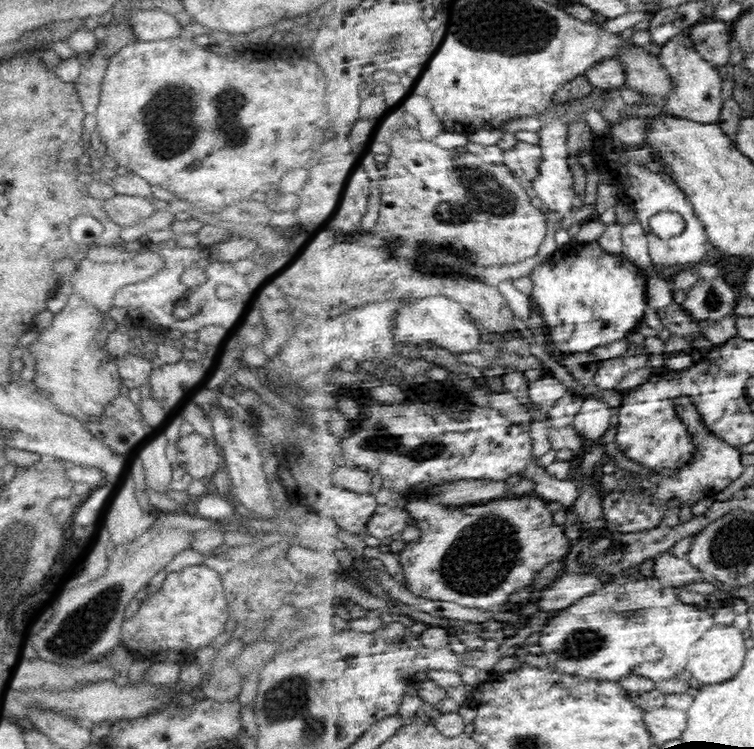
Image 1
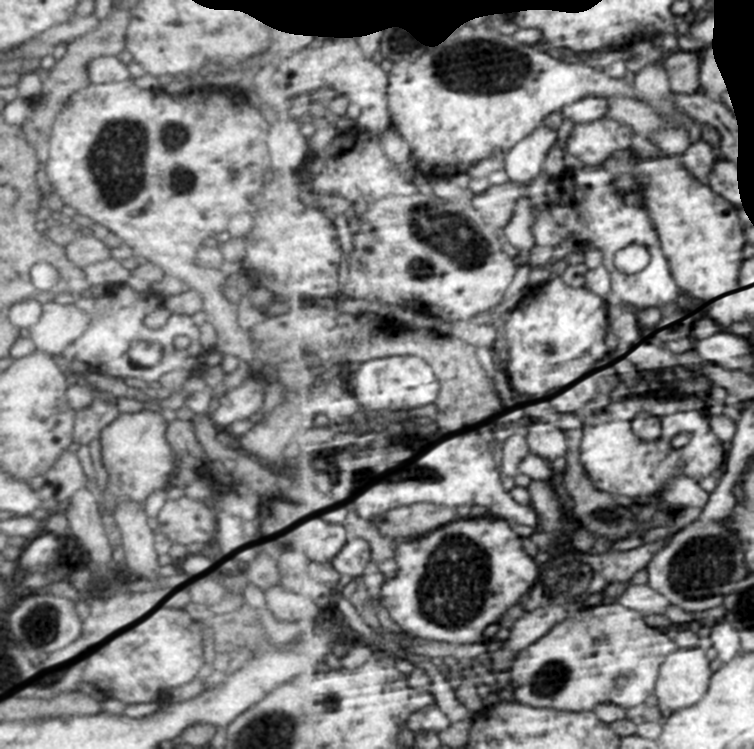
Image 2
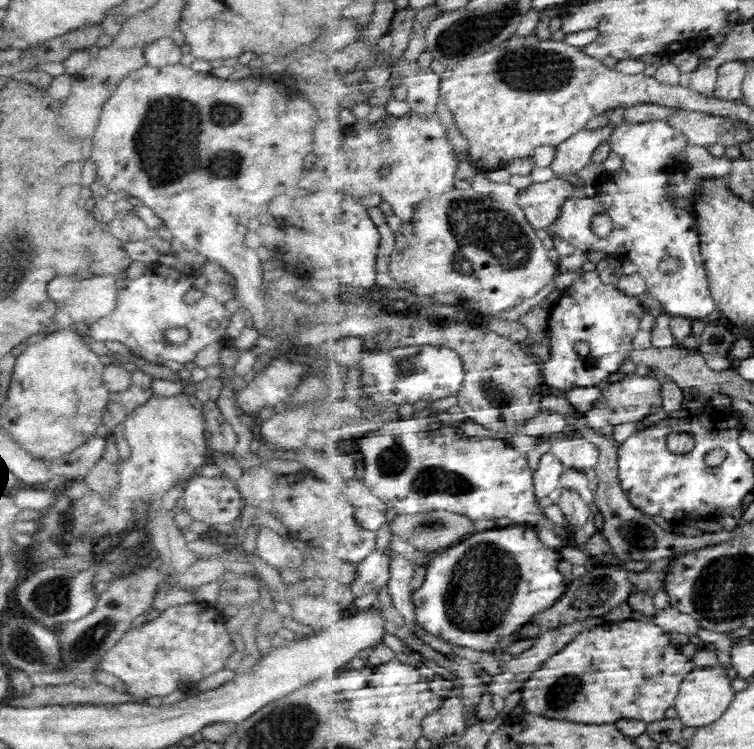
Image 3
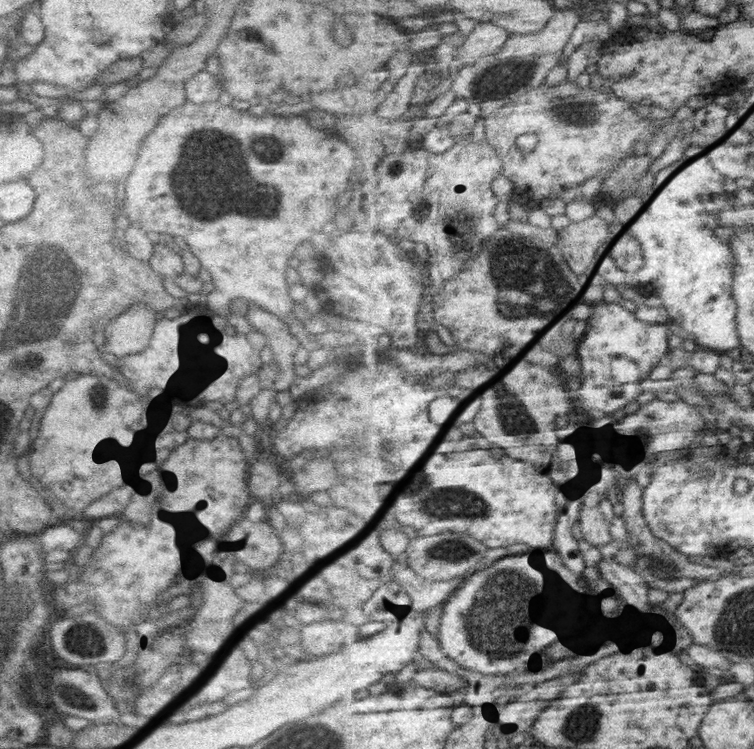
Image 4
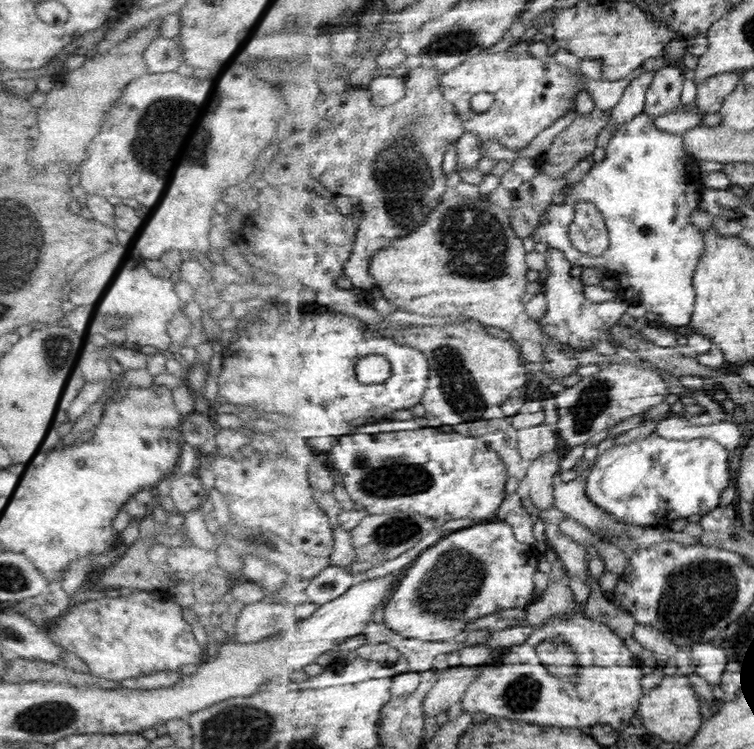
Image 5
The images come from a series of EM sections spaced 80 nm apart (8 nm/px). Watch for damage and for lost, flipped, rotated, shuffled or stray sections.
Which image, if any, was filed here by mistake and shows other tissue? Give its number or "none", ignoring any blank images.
none

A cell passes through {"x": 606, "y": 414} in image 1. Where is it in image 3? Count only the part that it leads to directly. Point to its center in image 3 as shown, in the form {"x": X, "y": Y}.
{"x": 577, "y": 453}

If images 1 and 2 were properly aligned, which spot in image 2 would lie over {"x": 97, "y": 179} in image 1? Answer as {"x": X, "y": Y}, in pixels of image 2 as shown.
{"x": 54, "y": 224}

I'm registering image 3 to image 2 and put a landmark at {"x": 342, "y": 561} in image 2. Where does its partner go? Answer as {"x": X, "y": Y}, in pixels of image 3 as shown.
{"x": 371, "y": 566}

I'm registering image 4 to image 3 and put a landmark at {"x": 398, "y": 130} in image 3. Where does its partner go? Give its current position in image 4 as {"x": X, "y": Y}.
{"x": 436, "y": 170}

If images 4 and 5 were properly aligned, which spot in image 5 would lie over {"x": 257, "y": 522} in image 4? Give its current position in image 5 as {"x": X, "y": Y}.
{"x": 188, "y": 471}

